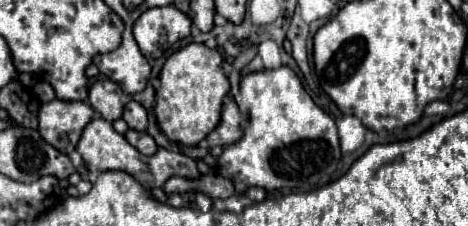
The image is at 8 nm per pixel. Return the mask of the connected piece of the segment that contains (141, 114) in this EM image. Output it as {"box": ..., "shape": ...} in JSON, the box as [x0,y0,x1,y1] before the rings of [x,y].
{"box":[124,102,148,130],"shape":[[[128,102],[126,108],[124,108],[124,116],[126,124],[132,128],[132,130],[146,130],[148,126],[148,116],[146,116],[146,110],[138,104],[138,102]]]}

